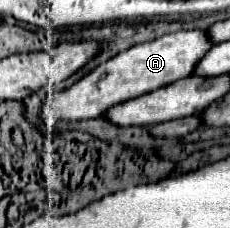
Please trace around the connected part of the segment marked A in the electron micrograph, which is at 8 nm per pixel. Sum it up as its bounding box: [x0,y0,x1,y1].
[41,29,213,129]

